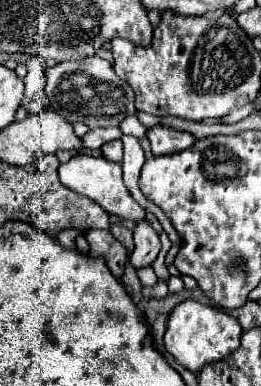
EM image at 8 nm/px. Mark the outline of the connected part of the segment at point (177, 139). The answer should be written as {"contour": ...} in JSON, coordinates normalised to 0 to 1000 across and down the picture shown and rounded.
{"contour":[[[617,324],[571,334],[563,355],[579,365],[586,402],[678,396],[678,391],[701,391],[701,386],[716,386],[716,381],[732,381],[747,370],[747,355],[732,345],[648,334],[648,329],[617,329]]]}

